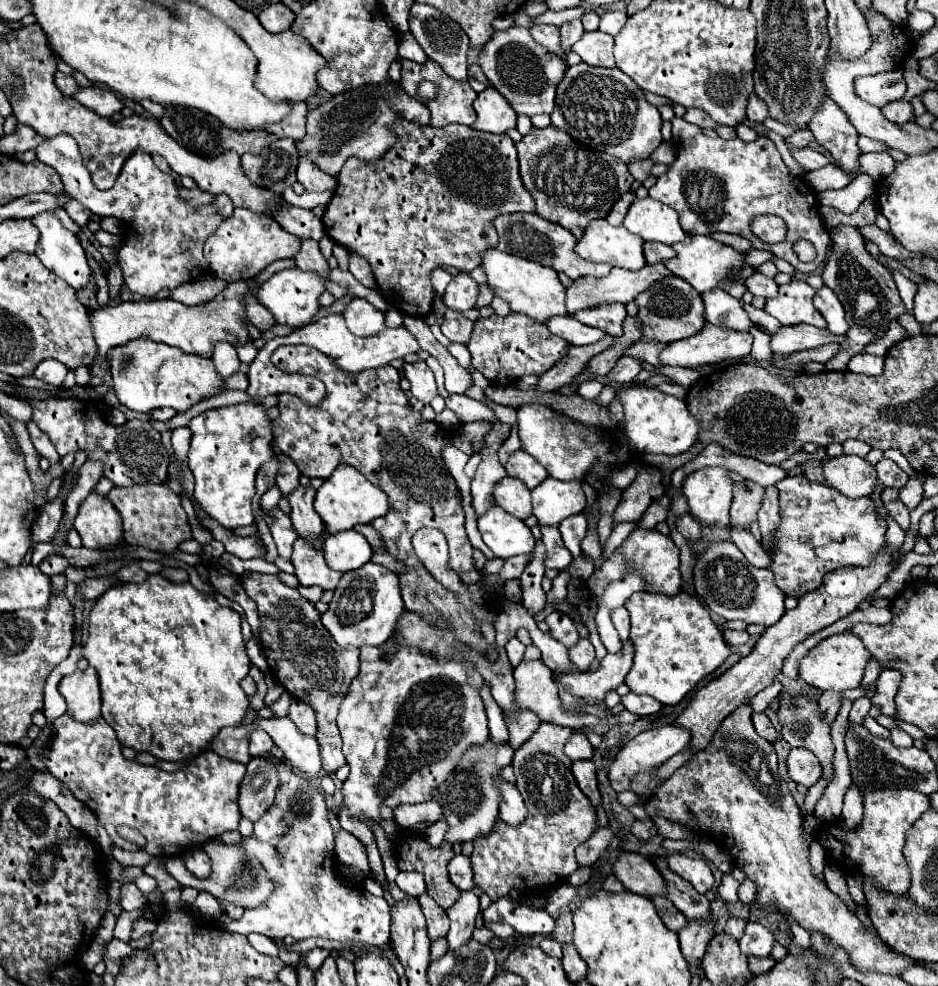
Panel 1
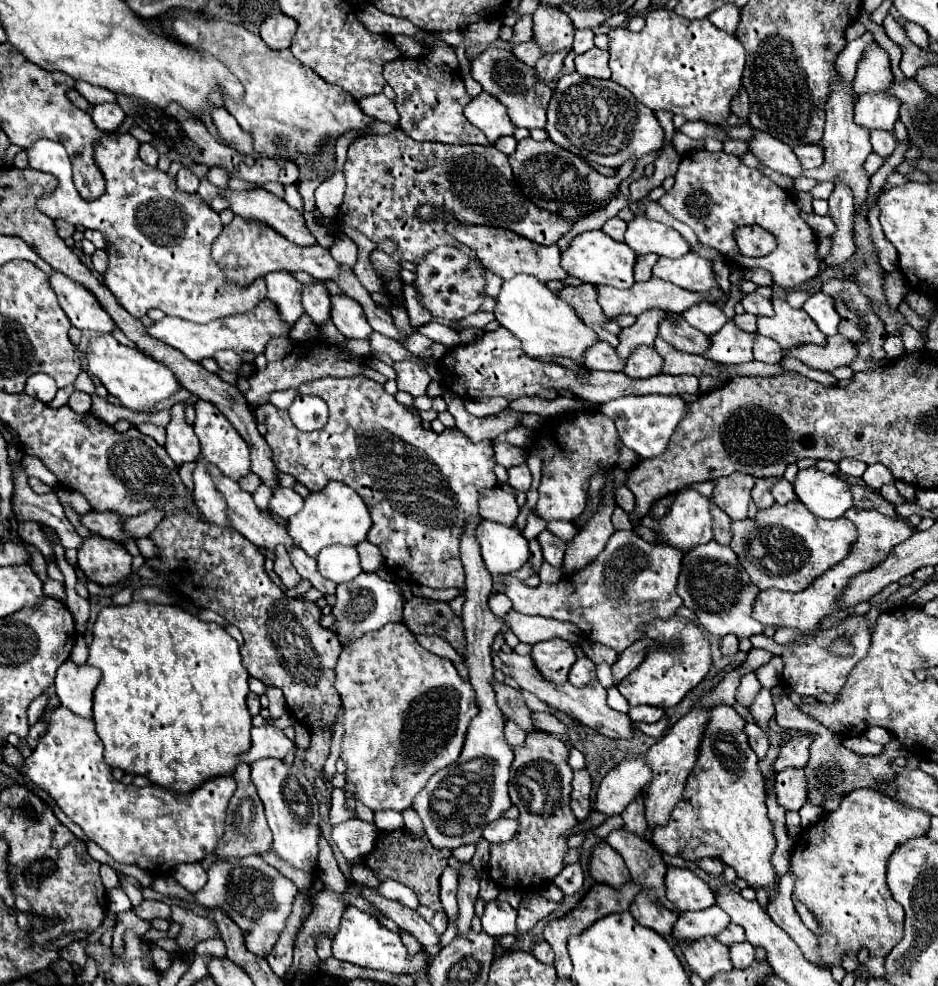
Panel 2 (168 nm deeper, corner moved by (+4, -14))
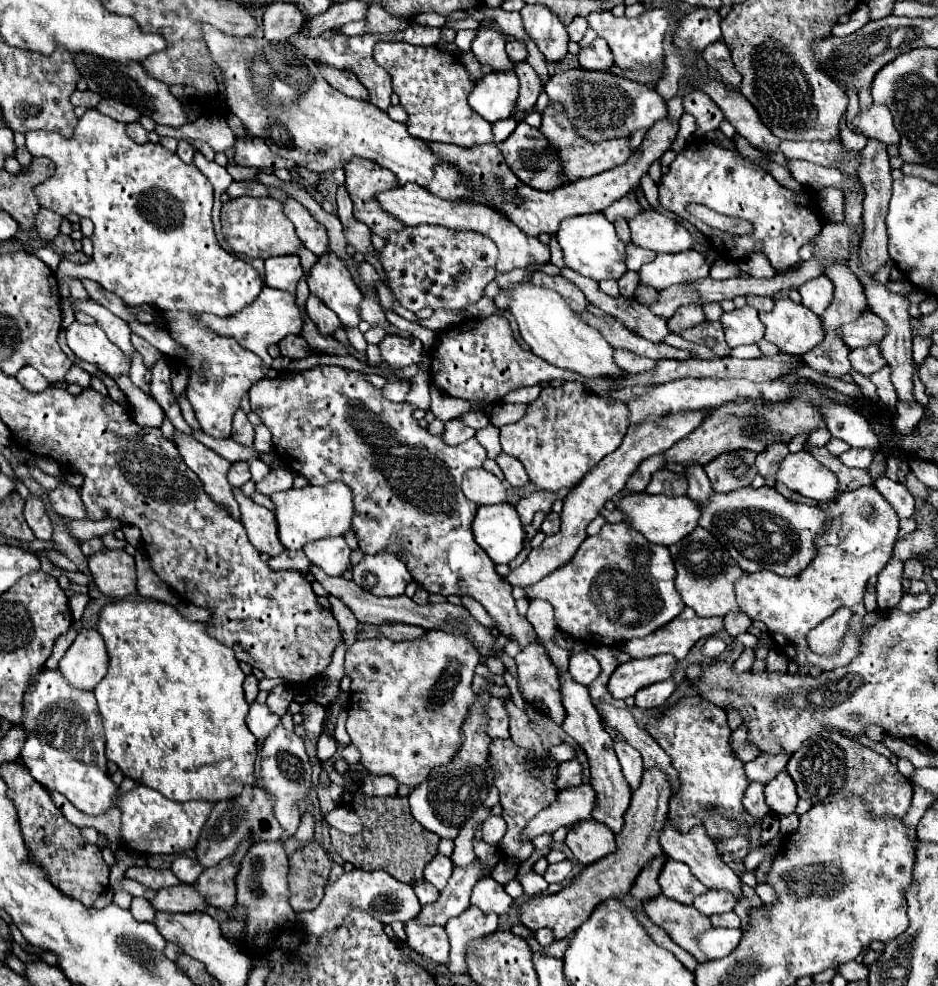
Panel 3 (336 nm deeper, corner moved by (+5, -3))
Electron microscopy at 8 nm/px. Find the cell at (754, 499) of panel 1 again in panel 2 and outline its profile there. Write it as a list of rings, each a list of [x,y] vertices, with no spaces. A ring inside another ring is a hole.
[[[733,472],[731,476],[715,480],[713,500],[731,520],[745,520],[747,504],[751,500],[749,492],[751,488],[753,488],[753,476]]]

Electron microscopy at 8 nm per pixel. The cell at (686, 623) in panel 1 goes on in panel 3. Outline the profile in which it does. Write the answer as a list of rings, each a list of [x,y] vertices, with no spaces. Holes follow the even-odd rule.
[[[672,655],[632,659],[616,667],[616,671],[610,675],[608,691],[612,693],[614,699],[626,699],[630,695],[636,695],[638,689],[670,679],[676,667],[678,667],[678,659]]]

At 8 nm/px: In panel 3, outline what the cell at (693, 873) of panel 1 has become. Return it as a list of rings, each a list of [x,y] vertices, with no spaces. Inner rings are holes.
[[[666,859],[658,883],[666,897],[684,905],[692,905],[694,897],[706,893],[706,885],[702,885],[684,863],[674,859]]]

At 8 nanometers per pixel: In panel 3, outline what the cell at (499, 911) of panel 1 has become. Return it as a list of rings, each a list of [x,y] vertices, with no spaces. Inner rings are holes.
[[[492,877],[480,879],[474,885],[470,901],[472,901],[472,905],[480,907],[484,913],[496,913],[496,915],[504,915],[512,907],[512,897]]]

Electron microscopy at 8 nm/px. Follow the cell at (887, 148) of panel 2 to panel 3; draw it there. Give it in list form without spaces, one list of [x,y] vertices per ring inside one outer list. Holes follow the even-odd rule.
[[[868,139],[868,145],[862,149],[862,183],[866,189],[866,201],[864,201],[864,225],[866,225],[866,249],[862,249],[862,265],[866,269],[878,271],[880,265],[884,265],[888,257],[888,235],[886,235],[886,215],[888,215],[888,201],[892,193],[892,177],[890,177],[890,165],[888,165],[888,151],[886,145],[878,139]]]

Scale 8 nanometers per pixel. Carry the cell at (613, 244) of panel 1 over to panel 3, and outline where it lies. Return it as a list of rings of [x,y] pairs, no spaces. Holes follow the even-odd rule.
[[[602,213],[578,215],[578,217],[562,221],[562,227],[556,233],[556,237],[564,251],[564,263],[584,277],[590,277],[594,281],[602,281],[602,279],[618,281],[628,271],[626,269],[626,243],[618,239],[614,225]]]

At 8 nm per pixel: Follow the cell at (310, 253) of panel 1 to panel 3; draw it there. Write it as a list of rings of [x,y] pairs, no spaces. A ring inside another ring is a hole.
[[[316,295],[308,297],[308,301],[306,301],[306,313],[318,325],[322,335],[332,335],[342,325],[338,315],[332,309],[328,309]]]

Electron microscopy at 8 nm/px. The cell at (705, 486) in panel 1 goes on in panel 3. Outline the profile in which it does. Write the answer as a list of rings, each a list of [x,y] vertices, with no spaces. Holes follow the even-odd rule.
[[[634,493],[626,495],[620,503],[618,509],[628,517],[626,523],[638,529],[650,543],[658,545],[674,545],[686,535],[690,535],[698,527],[700,519],[700,505],[690,499],[688,495],[678,495],[678,497],[668,497],[668,495],[648,495],[648,493]]]

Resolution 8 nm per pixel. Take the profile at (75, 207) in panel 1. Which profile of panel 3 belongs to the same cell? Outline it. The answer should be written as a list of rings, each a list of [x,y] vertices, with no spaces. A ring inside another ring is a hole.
[[[40,209],[36,215],[36,231],[44,241],[52,241],[60,233],[60,223],[62,215],[50,211],[50,209]]]

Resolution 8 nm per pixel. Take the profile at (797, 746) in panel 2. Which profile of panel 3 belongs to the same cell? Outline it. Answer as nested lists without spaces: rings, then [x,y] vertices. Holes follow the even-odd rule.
[[[776,753],[776,755],[758,755],[754,761],[746,763],[746,775],[750,781],[762,781],[768,783],[774,779],[780,771],[784,771],[786,763],[790,761],[790,753]]]

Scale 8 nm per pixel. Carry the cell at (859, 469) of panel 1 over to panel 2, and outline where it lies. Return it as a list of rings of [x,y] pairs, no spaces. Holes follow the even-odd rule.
[[[817,468],[797,472],[793,490],[797,498],[819,518],[841,518],[853,506],[849,484],[837,474],[825,474]]]

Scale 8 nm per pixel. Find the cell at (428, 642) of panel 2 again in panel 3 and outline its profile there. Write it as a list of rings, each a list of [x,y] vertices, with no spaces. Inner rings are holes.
[[[398,623],[398,625],[380,625],[376,633],[372,631],[366,631],[366,633],[360,633],[360,637],[374,637],[374,635],[386,635],[394,641],[414,641],[414,639],[422,639],[428,629],[422,629],[418,625],[406,625],[406,623]]]

